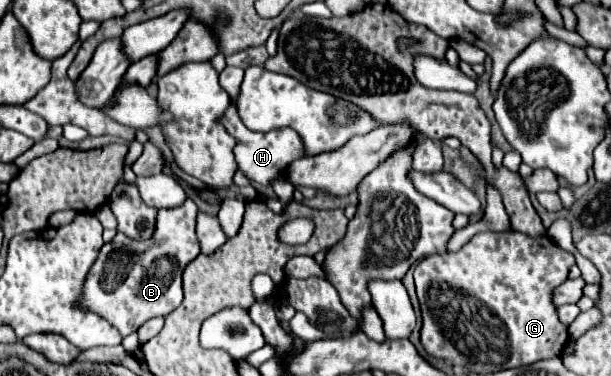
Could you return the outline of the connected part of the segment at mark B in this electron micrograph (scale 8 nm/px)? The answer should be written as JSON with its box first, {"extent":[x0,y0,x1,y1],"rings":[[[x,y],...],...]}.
{"extent":[84,198,200,336],"rings":[[[188,198],[182,206],[158,212],[154,234],[148,240],[132,240],[118,232],[112,242],[102,246],[98,260],[86,278],[84,306],[106,318],[120,336],[138,330],[148,318],[168,316],[182,302],[184,266],[200,254],[196,214],[198,208],[194,200]]]}

